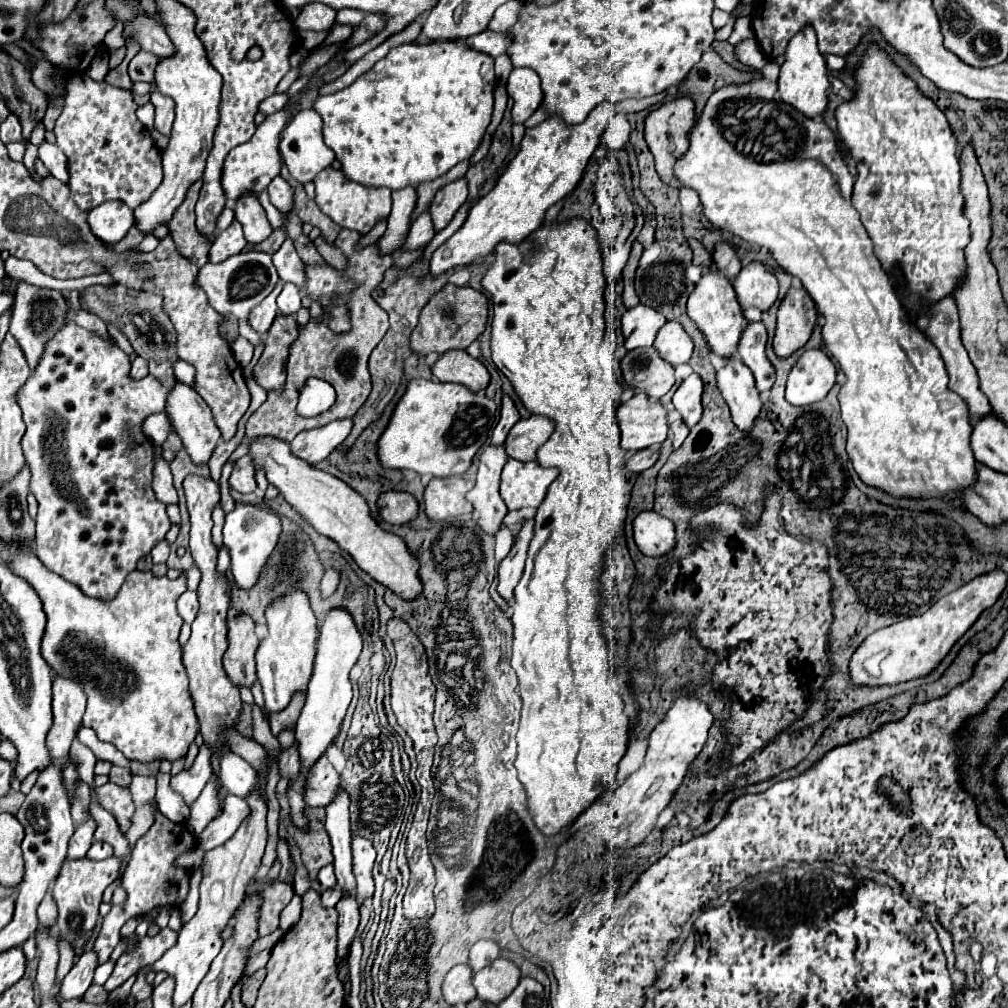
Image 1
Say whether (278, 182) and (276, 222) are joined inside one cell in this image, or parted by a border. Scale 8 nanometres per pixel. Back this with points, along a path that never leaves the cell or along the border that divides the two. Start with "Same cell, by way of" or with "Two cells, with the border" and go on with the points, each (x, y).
Two cells, with the border (267, 189), (271, 203), (284, 216)

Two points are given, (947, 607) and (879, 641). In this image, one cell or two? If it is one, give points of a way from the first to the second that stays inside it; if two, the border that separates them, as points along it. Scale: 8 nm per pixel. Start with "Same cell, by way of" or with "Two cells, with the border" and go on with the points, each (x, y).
Same cell, by way of (916, 637)

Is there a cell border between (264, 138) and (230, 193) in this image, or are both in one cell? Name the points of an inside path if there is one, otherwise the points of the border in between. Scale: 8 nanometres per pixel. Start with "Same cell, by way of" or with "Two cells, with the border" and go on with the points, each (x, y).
Same cell, by way of (257, 160), (241, 176)

